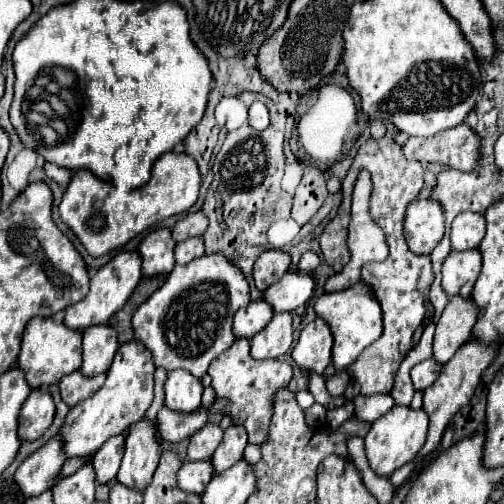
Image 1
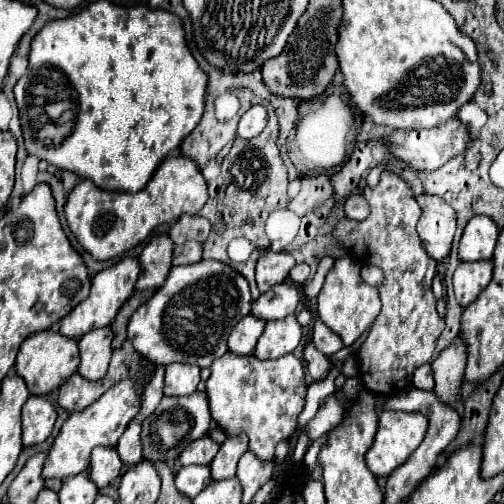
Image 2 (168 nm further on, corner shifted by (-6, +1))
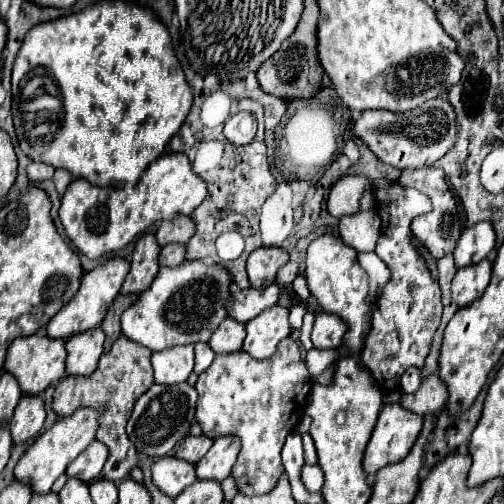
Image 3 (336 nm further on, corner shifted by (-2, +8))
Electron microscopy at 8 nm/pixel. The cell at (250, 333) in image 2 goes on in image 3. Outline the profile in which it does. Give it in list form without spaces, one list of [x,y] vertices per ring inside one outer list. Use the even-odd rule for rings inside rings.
[[[232,318],[224,320],[224,324],[220,324],[220,328],[212,334],[210,340],[210,348],[216,354],[230,354],[242,348],[244,344],[244,336],[246,336],[246,326],[242,322],[236,322]]]

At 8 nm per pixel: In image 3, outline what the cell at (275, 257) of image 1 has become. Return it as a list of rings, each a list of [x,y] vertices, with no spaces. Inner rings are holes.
[[[258,248],[248,258],[248,278],[254,288],[264,288],[276,280],[280,266],[288,262],[284,248]]]

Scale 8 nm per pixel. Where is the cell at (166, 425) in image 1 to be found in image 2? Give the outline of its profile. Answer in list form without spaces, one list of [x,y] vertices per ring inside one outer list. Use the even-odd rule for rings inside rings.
[[[192,393],[188,397],[162,397],[160,405],[142,423],[142,457],[146,461],[172,461],[176,459],[192,441],[206,435],[210,423],[208,399],[204,393]]]

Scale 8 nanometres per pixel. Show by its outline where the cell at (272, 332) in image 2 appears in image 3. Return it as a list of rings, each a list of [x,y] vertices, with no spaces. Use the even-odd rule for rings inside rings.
[[[284,306],[270,308],[262,312],[258,318],[246,322],[246,340],[242,350],[246,350],[254,358],[268,358],[276,352],[278,344],[290,336],[292,328],[288,322],[290,310]]]

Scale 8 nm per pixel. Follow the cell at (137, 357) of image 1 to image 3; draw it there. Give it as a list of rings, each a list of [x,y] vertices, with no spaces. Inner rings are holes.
[[[78,408],[74,414],[66,416],[66,418],[58,418],[56,424],[46,430],[28,450],[26,454],[20,458],[20,462],[14,468],[14,476],[18,480],[30,482],[34,492],[50,492],[52,484],[56,482],[56,478],[60,474],[66,472],[68,464],[72,460],[76,460],[76,456],[90,444],[96,440],[96,430],[100,426],[100,418],[102,418],[102,408]]]

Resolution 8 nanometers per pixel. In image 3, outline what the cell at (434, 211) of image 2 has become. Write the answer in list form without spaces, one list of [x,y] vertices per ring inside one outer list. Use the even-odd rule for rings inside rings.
[[[422,168],[422,170],[404,170],[400,180],[398,180],[402,186],[408,186],[408,188],[416,188],[420,192],[424,192],[426,196],[430,196],[432,204],[434,204],[434,210],[432,214],[424,214],[424,216],[418,216],[414,222],[412,222],[412,232],[414,236],[420,240],[420,244],[434,256],[434,258],[442,258],[444,254],[452,252],[462,230],[464,230],[464,218],[462,218],[462,212],[458,210],[456,206],[456,200],[454,200],[454,194],[446,182],[446,176],[444,172],[436,170],[436,168]]]

